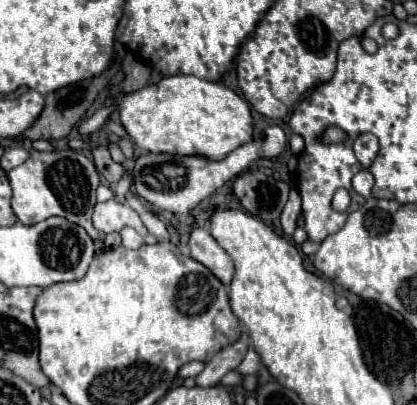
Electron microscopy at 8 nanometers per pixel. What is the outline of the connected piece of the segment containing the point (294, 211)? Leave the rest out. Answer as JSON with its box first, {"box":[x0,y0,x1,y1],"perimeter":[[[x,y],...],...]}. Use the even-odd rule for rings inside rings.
{"box":[280,189,302,235],"perimeter":[[[296,189],[290,191],[290,199],[286,203],[286,207],[282,209],[282,215],[280,215],[280,225],[282,225],[282,231],[286,235],[292,235],[294,229],[296,229],[296,221],[302,213],[302,207],[300,207],[300,195]]]}

